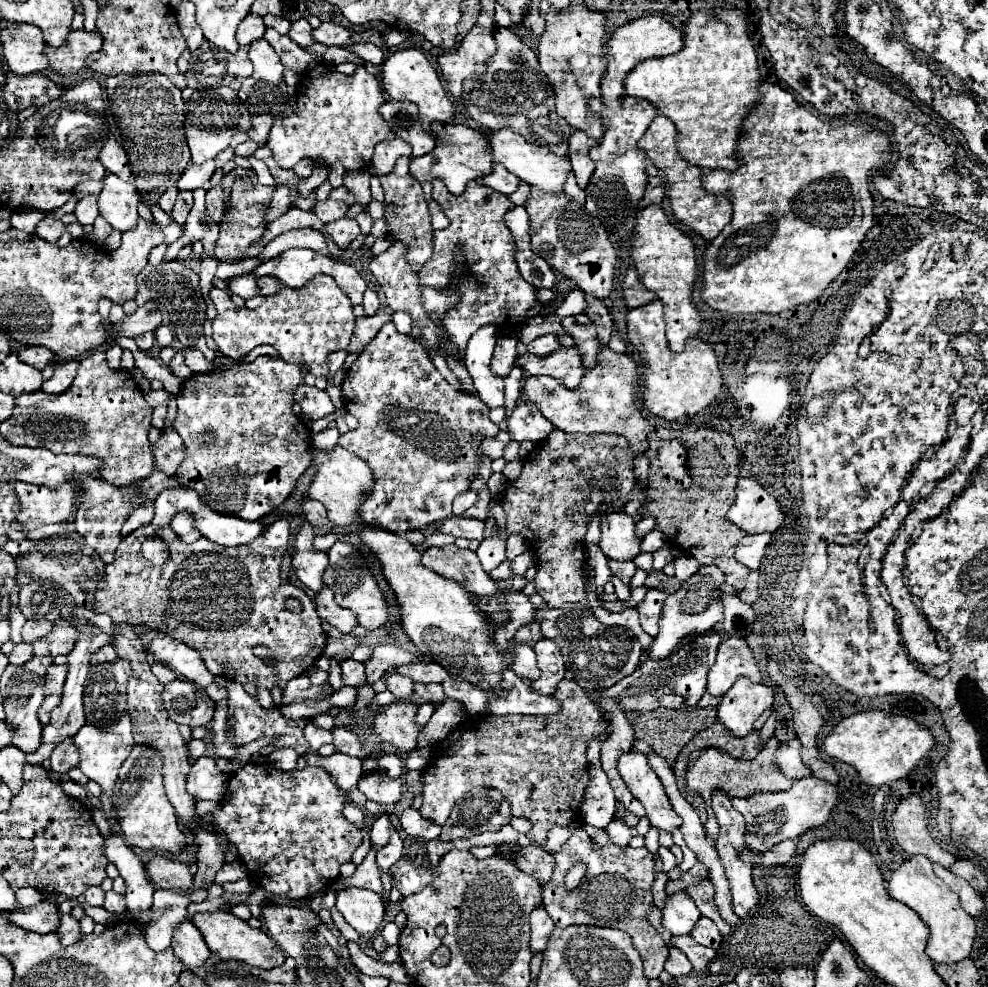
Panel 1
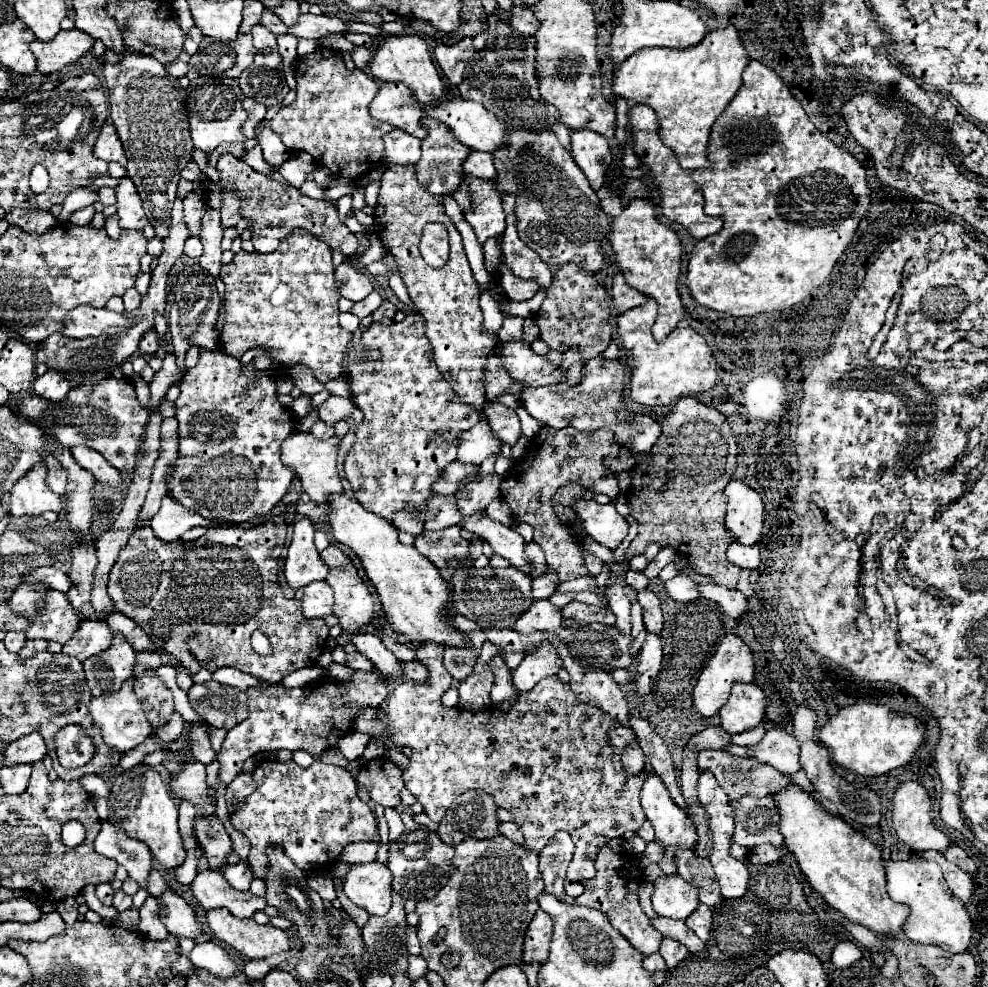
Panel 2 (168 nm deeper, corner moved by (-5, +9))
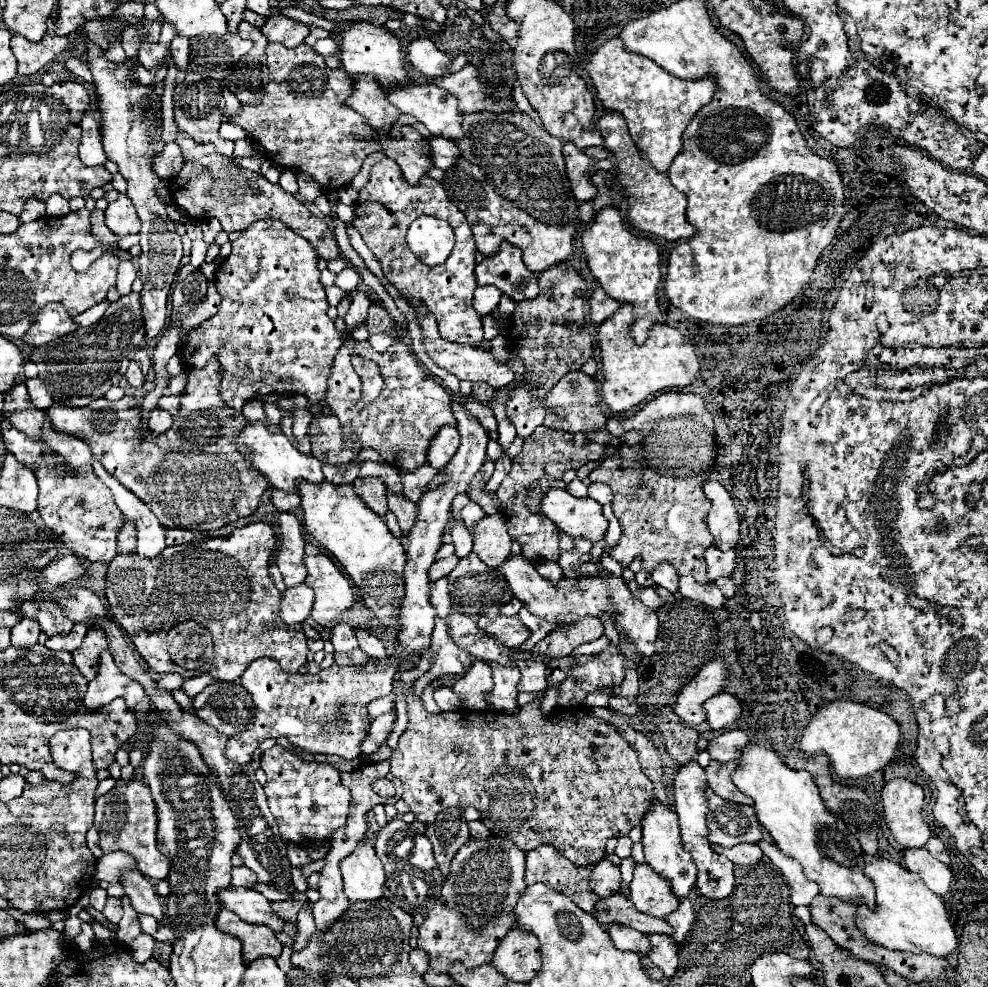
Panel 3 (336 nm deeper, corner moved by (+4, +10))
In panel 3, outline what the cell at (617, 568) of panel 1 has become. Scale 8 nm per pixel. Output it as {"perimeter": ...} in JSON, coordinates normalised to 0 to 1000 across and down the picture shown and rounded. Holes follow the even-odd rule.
{"perimeter":[[[643,588],[637,590],[637,598],[639,598],[639,602],[641,602],[643,606],[647,606],[653,614],[657,614],[657,616],[661,616],[661,618],[665,618],[667,612],[671,612],[671,608],[665,604],[665,600],[663,600],[661,596],[649,596]]]}

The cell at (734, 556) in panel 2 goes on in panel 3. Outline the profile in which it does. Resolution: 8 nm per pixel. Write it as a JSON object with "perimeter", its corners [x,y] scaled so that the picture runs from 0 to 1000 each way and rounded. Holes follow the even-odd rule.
{"perimeter":[[[724,553],[716,555],[712,561],[712,565],[716,569],[716,588],[724,590],[730,584],[740,584],[742,573],[744,573],[744,563],[746,563],[746,557],[730,559]]]}

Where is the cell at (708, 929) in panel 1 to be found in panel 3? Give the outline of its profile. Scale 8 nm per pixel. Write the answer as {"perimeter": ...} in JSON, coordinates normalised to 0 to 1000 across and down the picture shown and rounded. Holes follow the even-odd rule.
{"perimeter":[[[689,912],[687,920],[683,924],[679,924],[679,926],[675,926],[671,932],[681,940],[679,950],[683,954],[689,954],[695,948],[695,944],[699,942],[699,936],[703,932],[703,926],[701,926],[701,920],[699,920],[699,912]]]}

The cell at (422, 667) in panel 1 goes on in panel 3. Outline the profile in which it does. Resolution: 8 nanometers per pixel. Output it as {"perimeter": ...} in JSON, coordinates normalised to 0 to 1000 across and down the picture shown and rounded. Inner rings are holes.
{"perimeter":[[[359,638],[359,644],[361,644],[361,648],[363,648],[363,657],[365,657],[371,665],[376,665],[376,667],[388,667],[388,665],[392,663],[388,648],[376,644],[373,640],[369,640],[369,638]]]}

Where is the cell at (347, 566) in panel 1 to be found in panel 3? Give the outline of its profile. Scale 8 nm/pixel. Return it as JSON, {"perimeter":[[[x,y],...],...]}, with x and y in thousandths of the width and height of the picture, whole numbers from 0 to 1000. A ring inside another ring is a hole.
{"perimeter":[[[309,563],[307,569],[313,578],[309,590],[319,598],[315,626],[325,634],[335,634],[343,622],[357,614],[357,596],[351,584],[337,571],[333,563]]]}

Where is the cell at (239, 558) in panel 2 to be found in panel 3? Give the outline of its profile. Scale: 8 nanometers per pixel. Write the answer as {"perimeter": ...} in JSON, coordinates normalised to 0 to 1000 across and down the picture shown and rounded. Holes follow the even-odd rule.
{"perimeter":[[[260,529],[260,531],[252,531],[248,535],[242,535],[238,537],[234,543],[230,545],[205,545],[201,549],[193,549],[193,551],[183,551],[183,553],[171,553],[167,555],[157,567],[147,567],[139,561],[118,561],[116,567],[112,567],[110,571],[110,578],[108,578],[108,608],[110,608],[110,622],[112,626],[129,640],[129,644],[133,646],[137,659],[143,663],[143,667],[147,669],[147,673],[151,675],[151,679],[159,681],[159,683],[169,683],[169,681],[177,681],[177,683],[183,683],[185,687],[195,687],[195,685],[203,685],[203,683],[212,683],[216,685],[218,689],[226,689],[226,691],[236,691],[240,687],[246,685],[246,681],[250,679],[250,675],[260,669],[260,667],[266,667],[266,665],[274,665],[278,667],[284,677],[288,681],[303,681],[303,677],[311,671],[311,646],[305,638],[301,640],[293,640],[290,636],[286,636],[284,628],[282,628],[282,608],[284,608],[284,600],[278,596],[270,575],[272,575],[272,563],[278,555],[278,541],[276,537],[266,531],[266,529]]]}

